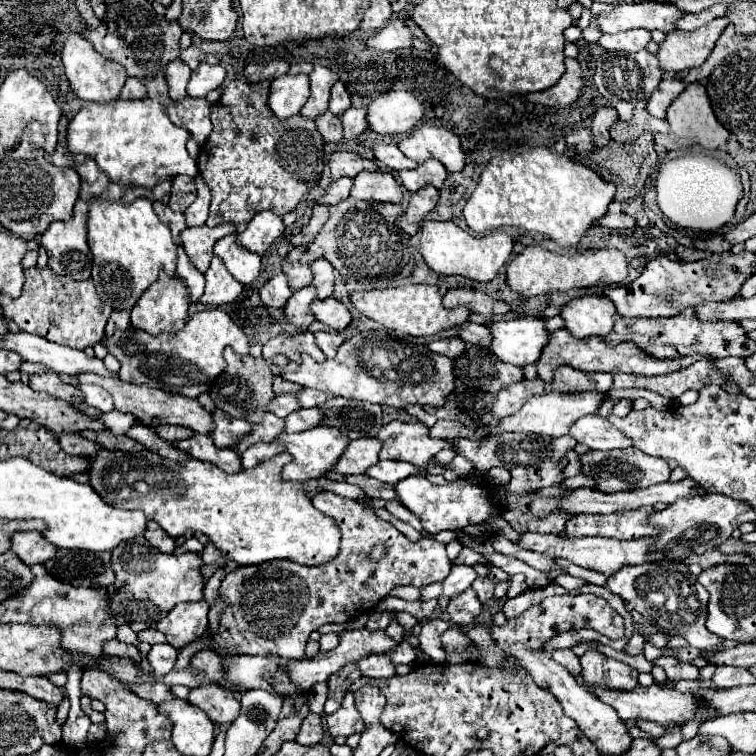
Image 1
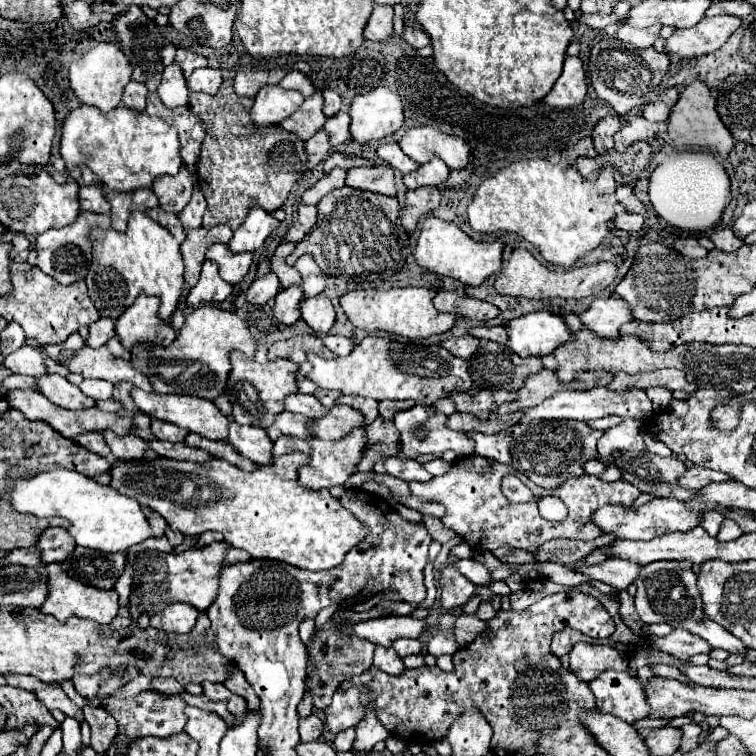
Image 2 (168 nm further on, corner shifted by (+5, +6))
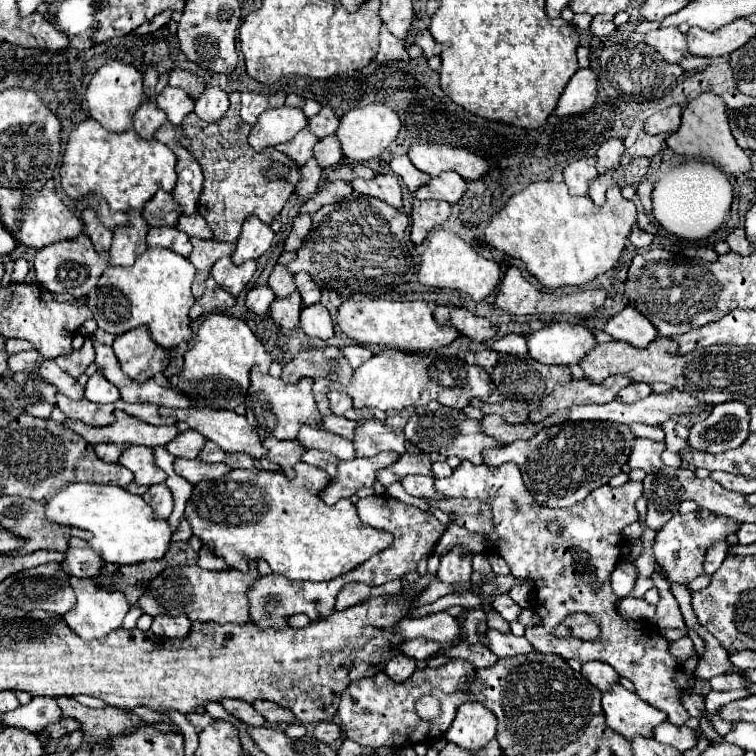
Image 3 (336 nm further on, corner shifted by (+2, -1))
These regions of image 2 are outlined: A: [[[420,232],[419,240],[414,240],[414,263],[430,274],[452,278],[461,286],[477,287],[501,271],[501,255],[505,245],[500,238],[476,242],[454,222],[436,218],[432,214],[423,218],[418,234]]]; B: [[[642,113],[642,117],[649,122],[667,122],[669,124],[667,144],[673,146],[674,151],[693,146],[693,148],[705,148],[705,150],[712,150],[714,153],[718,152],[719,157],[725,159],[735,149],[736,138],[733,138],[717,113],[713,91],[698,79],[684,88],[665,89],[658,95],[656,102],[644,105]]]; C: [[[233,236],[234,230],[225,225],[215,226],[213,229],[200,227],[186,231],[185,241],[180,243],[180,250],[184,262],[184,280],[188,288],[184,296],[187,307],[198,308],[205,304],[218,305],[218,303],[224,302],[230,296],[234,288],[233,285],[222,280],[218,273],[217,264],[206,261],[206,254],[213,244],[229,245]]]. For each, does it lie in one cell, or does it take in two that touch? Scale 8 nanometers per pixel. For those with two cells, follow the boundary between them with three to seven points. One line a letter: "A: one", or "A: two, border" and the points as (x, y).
A: one
B: two, border (681, 88), (678, 98), (671, 108), (667, 122)
C: two, border (206, 261), (200, 269), (198, 280), (192, 287), (188, 288)

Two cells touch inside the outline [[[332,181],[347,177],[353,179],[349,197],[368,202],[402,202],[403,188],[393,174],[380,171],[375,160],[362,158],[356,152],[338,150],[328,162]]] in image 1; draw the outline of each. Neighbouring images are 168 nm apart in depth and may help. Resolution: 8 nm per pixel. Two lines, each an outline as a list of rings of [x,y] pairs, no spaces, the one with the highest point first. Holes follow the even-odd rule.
[[[347,150],[333,152],[329,158],[328,165],[331,170],[332,181],[343,177],[356,178],[363,170],[380,170],[380,164],[377,161],[362,158],[358,153]]]
[[[363,170],[356,178],[349,197],[368,202],[402,202],[403,188],[393,174]]]

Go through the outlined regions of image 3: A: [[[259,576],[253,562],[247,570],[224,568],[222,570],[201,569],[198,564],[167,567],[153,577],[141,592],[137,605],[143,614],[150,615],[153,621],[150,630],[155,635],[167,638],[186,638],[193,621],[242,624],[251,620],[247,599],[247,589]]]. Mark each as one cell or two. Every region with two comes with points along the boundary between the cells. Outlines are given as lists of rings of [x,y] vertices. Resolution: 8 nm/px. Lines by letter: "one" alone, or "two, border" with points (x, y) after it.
A: two, border (153, 618), (158, 614), (173, 616), (182, 613), (191, 621)

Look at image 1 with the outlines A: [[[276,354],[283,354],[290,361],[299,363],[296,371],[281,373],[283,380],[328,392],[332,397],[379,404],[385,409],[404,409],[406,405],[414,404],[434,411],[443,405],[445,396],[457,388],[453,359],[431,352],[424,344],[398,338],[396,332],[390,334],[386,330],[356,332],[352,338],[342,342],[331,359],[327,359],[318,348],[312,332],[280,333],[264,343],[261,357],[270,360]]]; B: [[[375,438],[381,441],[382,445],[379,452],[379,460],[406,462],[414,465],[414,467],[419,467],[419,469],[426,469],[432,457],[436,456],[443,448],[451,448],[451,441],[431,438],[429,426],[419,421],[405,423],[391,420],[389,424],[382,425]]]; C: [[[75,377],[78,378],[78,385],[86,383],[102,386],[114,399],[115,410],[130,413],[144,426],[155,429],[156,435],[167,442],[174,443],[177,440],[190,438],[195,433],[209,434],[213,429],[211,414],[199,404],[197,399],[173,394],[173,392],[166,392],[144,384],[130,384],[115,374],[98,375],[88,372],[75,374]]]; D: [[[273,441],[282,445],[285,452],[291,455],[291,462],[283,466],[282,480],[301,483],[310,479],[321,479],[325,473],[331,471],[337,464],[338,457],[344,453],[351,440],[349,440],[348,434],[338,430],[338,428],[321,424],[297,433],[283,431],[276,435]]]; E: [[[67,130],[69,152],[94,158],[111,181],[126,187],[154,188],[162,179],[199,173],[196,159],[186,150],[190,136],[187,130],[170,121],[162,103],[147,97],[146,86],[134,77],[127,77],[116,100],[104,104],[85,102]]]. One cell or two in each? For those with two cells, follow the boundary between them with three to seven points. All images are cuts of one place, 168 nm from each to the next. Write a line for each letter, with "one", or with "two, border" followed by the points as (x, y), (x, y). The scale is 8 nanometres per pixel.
A: two, border (327, 359), (315, 361), (303, 352), (300, 355), (299, 362)
B: one
C: two, border (155, 429), (162, 423), (174, 423), (190, 427), (195, 432)
D: one
E: two, border (119, 97), (122, 99), (146, 97)

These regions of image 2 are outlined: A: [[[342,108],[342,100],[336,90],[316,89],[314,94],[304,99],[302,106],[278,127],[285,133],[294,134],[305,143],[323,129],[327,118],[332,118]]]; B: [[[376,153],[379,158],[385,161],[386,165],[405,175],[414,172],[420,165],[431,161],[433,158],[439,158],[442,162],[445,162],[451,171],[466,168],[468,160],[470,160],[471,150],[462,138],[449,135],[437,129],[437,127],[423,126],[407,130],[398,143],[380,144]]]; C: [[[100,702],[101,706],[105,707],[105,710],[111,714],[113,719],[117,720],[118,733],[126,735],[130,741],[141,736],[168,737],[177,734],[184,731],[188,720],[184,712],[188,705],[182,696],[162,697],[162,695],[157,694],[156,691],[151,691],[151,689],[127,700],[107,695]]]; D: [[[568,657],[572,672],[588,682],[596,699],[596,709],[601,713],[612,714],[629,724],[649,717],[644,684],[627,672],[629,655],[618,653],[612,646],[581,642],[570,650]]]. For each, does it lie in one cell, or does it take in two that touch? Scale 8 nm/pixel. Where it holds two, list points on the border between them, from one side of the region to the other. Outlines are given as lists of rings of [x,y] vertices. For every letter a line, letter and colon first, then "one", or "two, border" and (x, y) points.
A: two, border (322, 91), (321, 109), (326, 118)
B: two, border (398, 143), (400, 149), (406, 155), (420, 164)
C: one
D: two, border (626, 671), (606, 669), (588, 683)

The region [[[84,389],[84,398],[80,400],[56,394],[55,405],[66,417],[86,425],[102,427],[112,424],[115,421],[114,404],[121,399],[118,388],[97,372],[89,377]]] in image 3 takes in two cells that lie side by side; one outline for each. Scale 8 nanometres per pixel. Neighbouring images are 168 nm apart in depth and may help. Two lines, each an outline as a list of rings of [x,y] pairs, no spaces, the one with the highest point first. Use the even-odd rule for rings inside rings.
[[[100,372],[89,377],[84,389],[84,398],[94,403],[115,404],[121,399],[118,388],[106,380]]]
[[[56,394],[55,397],[55,405],[70,419],[77,419],[93,427],[102,427],[115,421],[114,404],[94,403],[85,398],[73,400],[62,394]]]

